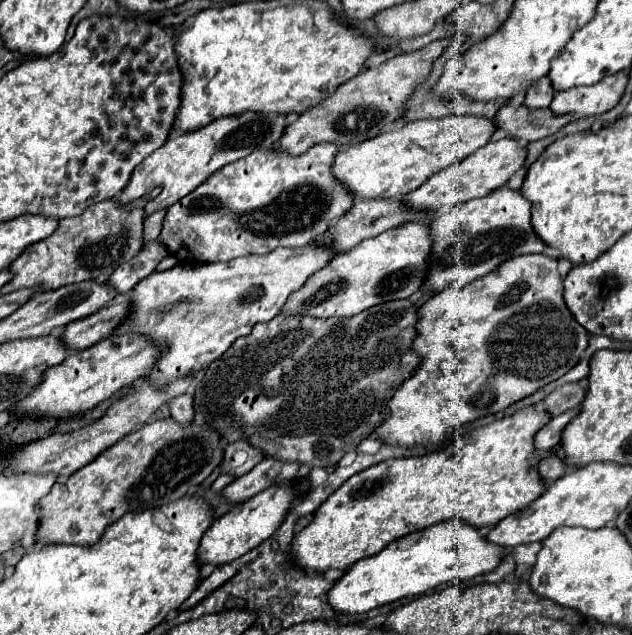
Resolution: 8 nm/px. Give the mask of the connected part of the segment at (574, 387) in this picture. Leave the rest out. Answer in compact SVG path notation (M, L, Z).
M569 382L559 386L557 390L553 390L547 398L545 398L545 410L551 416L559 416L571 408L581 406L583 398L587 394L587 388L583 388L579 382Z

